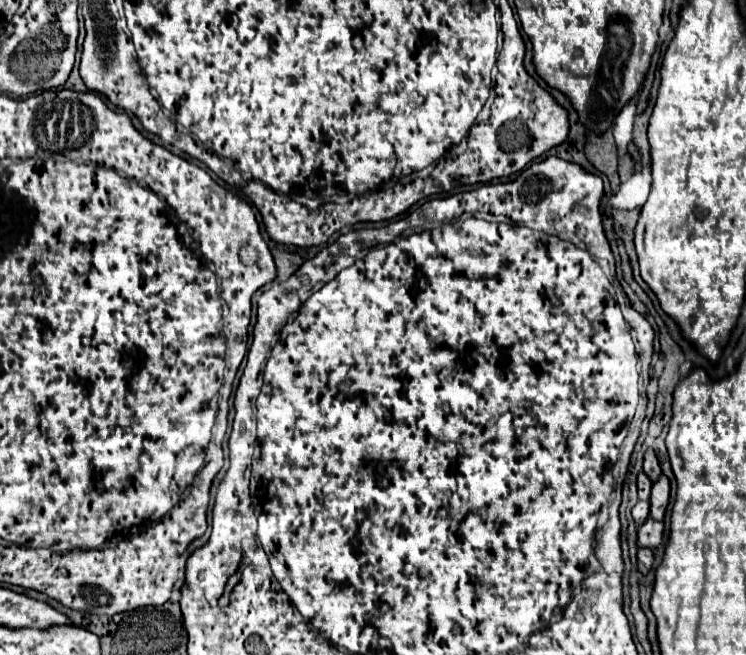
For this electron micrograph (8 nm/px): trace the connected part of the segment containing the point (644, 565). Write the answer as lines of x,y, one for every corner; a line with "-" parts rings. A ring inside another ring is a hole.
639,548
639,552
637,552
637,560
639,560
639,564
637,564
637,568
639,568
639,572
645,576
645,574
649,574
649,570
651,570
651,566
653,566
653,552
649,550
649,548

